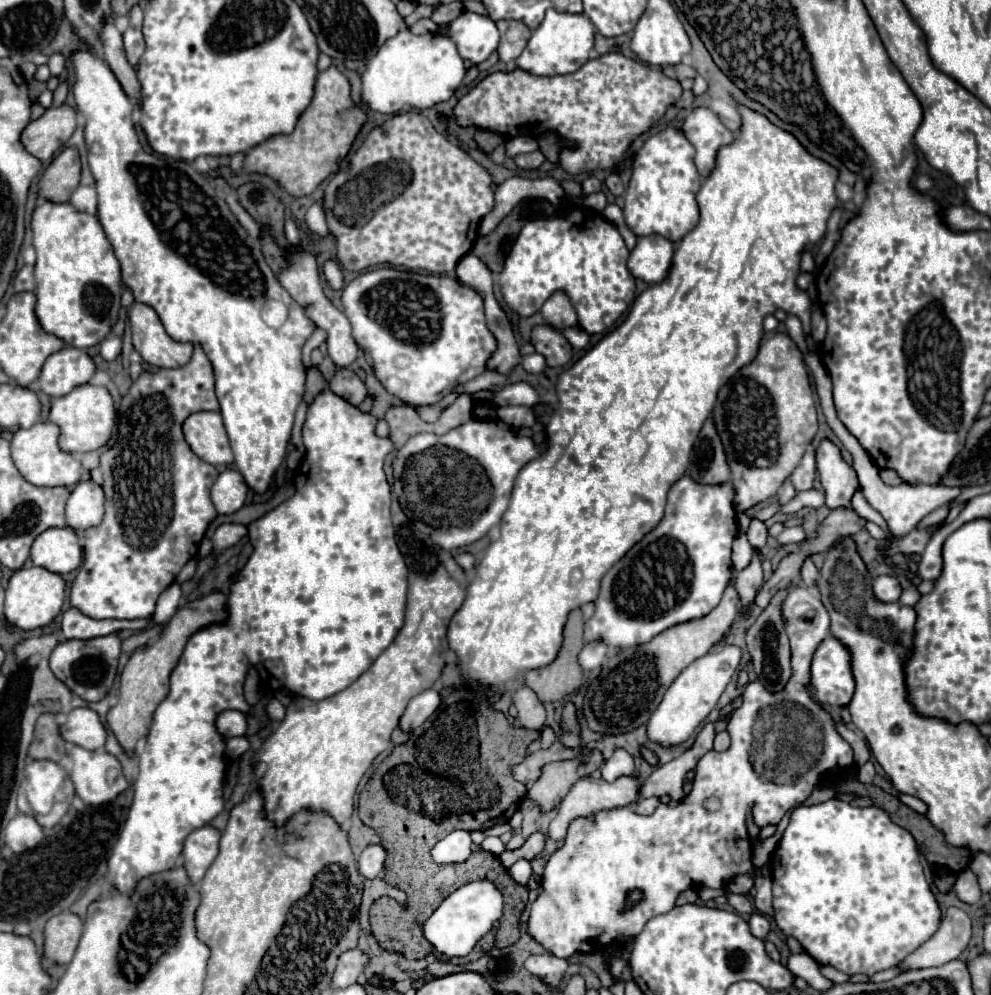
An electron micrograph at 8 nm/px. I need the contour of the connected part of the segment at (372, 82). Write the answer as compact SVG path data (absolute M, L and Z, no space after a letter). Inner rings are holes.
M402 28L366 62L366 70L360 76L362 102L380 114L398 114L406 108L432 108L438 102L446 102L456 92L464 74L464 62L452 40L442 34L416 36L408 28Z

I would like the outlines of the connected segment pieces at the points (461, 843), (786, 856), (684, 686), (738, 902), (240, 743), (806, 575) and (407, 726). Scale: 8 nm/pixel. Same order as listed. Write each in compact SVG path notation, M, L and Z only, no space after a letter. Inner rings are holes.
M448 834L434 844L430 856L436 864L452 864L464 862L472 854L472 840L470 834Z
M838 798L814 804L814 806L798 806L792 810L788 828L784 830L782 840L778 842L776 850L770 856L770 872L772 872L772 908L774 908L774 920L778 924L778 928L786 934L796 938L804 950L818 962L818 964L830 964L840 972L846 974L874 974L880 970L888 970L896 964L900 964L900 960L904 960L904 956L908 956L908 952L914 952L920 944L924 944L938 928L940 922L940 908L936 898L930 892L930 886L924 878L924 870L920 864L920 854L918 854L918 846L914 836L894 824L888 816L888 812L876 804L868 806L868 808L858 808L858 806L850 806Z
M724 646L722 650L712 650L706 656L698 658L692 662L668 688L664 694L664 700L656 708L656 712L650 716L646 724L646 736L648 740L670 748L670 746L680 746L686 742L694 730L704 722L704 718L710 714L710 710L718 704L718 698L722 696L726 684L730 682L732 674L736 672L740 664L740 648L738 646Z
M742 894L727 895L728 903L736 910L736 912L744 912L744 914L750 914L752 912L752 904L746 896Z
M238 736L238 738L228 738L226 740L226 754L230 758L238 758L240 754L244 754L248 750L248 740L244 736Z
M806 559L802 565L801 575L806 584L814 586L819 578L819 571L810 559Z
M428 688L428 690L420 692L418 696L414 696L408 702L408 708L406 708L404 716L400 718L402 730L414 730L414 728L422 726L422 722L426 722L438 706L440 706L438 688Z

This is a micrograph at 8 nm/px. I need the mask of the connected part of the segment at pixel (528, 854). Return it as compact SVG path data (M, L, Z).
M536 832L536 834L532 834L526 842L524 842L524 846L520 848L520 850L514 850L512 852L512 858L516 858L516 860L520 860L520 858L526 858L526 860L532 860L534 856L538 856L542 850L544 850L544 834L540 834L540 832Z

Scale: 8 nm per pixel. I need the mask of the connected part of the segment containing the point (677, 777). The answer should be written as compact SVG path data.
M704 724L704 728L700 730L694 746L690 750L686 750L684 754L680 754L676 760L658 766L642 784L640 784L640 798L650 798L650 796L664 796L668 794L672 800L682 800L684 792L682 792L682 780L684 774L694 770L698 760L712 750L712 742L714 742L714 724Z

